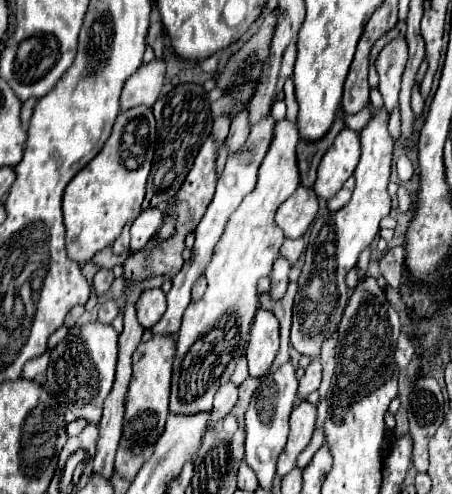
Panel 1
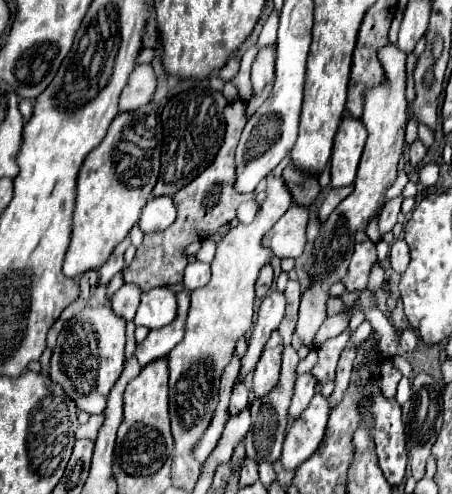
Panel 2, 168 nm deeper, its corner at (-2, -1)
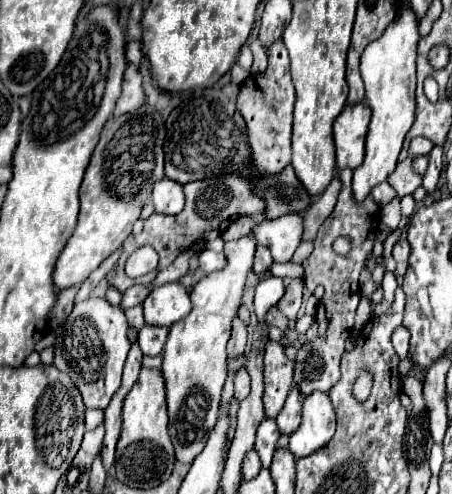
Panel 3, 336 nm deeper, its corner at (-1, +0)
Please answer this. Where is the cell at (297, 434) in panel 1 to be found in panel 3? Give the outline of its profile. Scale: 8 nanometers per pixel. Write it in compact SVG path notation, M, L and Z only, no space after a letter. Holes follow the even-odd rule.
M313 391L303 401L303 421L289 437L289 451L301 459L323 447L335 433L335 413L327 393Z

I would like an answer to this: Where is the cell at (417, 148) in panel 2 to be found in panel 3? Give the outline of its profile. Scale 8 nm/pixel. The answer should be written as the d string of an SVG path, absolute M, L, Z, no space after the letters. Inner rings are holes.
M407 157L403 163L397 165L397 169L393 171L393 177L389 177L389 183L397 191L399 199L403 199L405 195L411 195L421 185L421 175L417 175L417 171L413 169L413 161L415 157Z

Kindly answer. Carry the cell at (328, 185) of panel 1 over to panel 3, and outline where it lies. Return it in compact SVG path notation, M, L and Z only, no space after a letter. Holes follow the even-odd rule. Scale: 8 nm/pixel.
M365 103L347 105L333 123L333 137L337 149L337 169L357 169L363 163L365 135L371 113Z

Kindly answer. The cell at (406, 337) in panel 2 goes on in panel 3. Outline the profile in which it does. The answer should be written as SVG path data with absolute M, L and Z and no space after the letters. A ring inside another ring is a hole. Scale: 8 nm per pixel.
M399 327L399 329L395 329L391 339L393 339L393 347L395 347L397 355L401 359L405 359L407 353L409 353L409 331L405 327Z

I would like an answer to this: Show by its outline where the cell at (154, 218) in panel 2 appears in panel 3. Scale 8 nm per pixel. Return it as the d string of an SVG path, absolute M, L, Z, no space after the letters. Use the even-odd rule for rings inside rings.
M165 177L153 185L151 201L153 201L155 213L163 213L163 215L177 215L177 213L181 213L181 209L185 205L181 185L177 185L175 181L169 181Z

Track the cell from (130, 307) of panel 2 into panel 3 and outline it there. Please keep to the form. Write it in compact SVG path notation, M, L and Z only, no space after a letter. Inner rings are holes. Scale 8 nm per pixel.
M133 285L133 287L129 287L129 289L123 293L121 307L123 307L123 309L129 309L129 307L135 307L135 305L141 305L143 299L147 297L147 293L149 293L149 287L143 287L143 285Z

